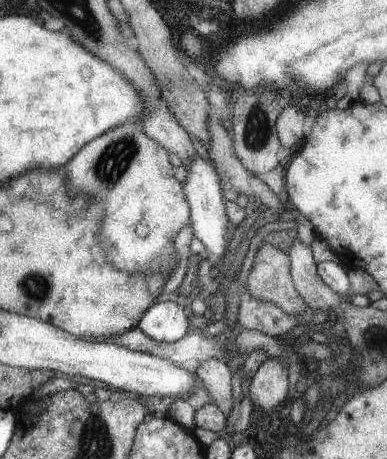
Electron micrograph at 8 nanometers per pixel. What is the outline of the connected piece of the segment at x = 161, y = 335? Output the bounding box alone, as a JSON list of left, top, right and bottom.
[138,302,188,343]

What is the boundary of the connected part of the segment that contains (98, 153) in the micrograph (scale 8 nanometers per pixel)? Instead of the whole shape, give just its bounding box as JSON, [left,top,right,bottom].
[64,121,191,273]

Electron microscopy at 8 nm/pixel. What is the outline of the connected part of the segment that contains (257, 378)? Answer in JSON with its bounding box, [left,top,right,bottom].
[248,357,288,413]

